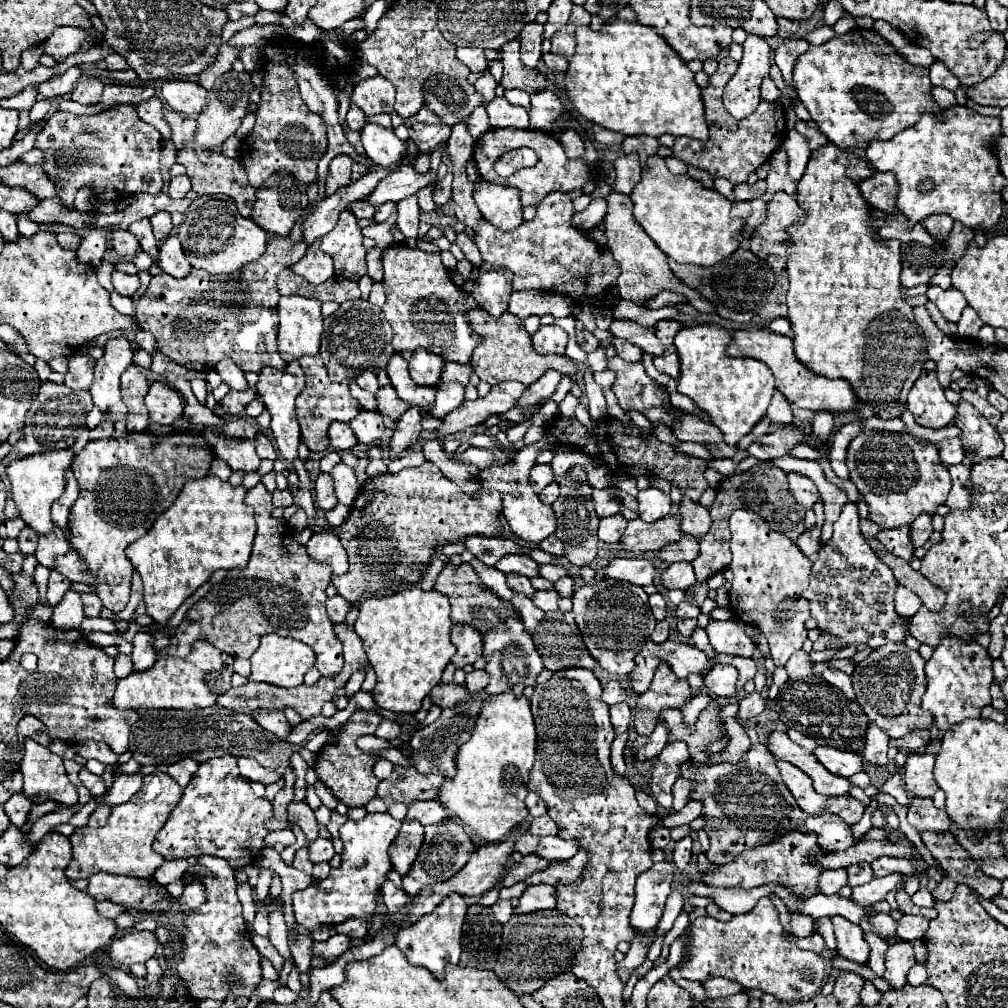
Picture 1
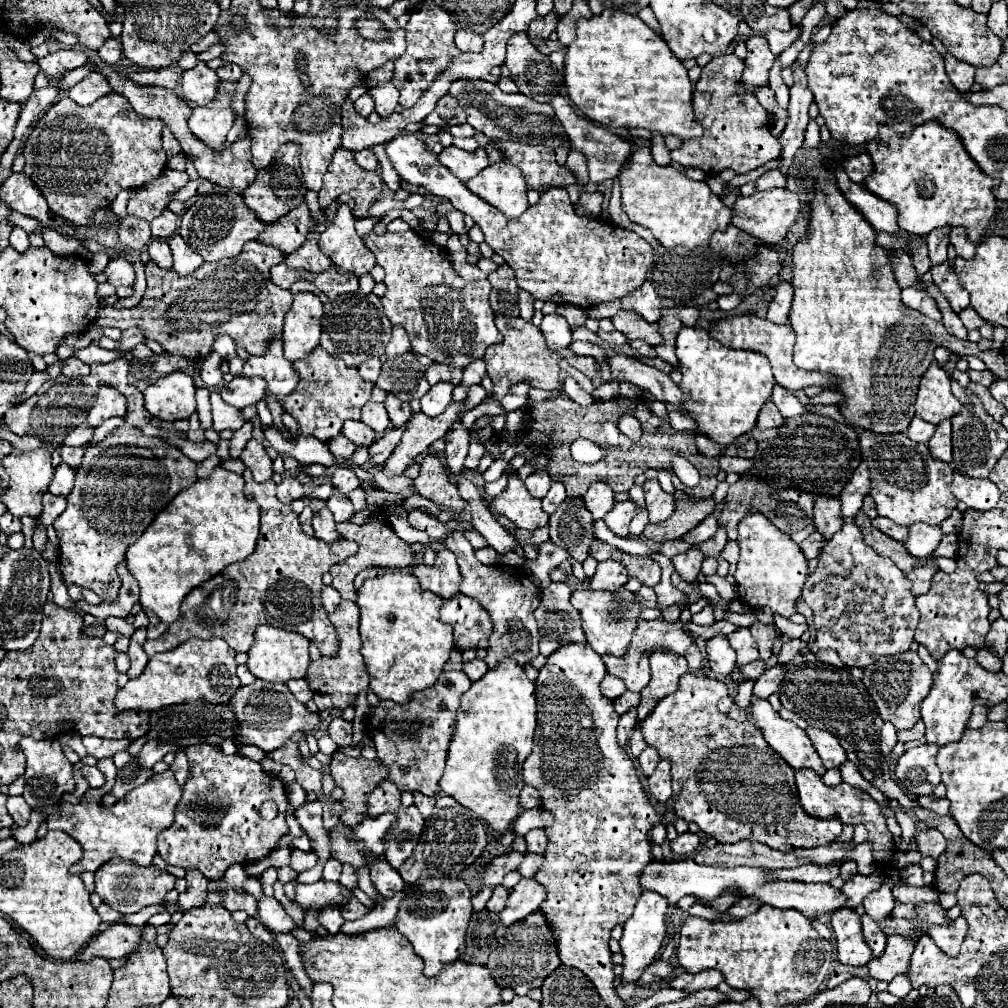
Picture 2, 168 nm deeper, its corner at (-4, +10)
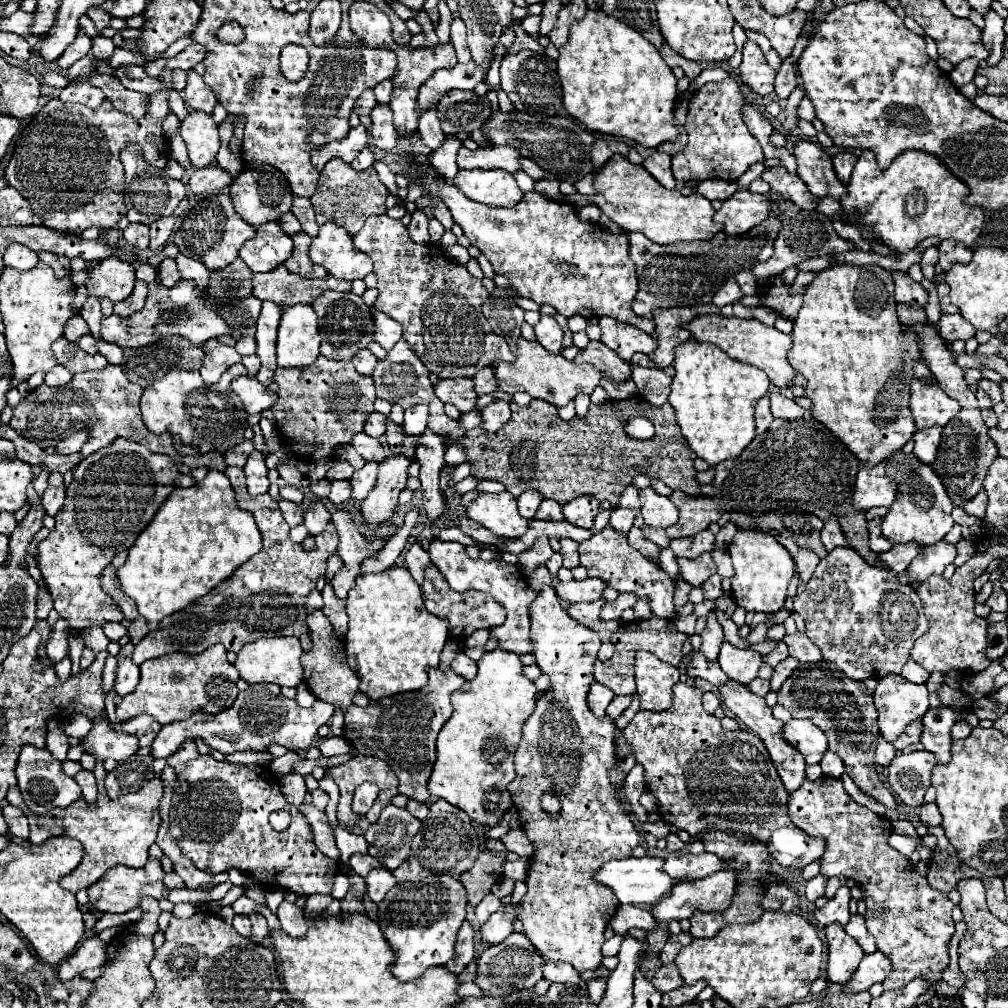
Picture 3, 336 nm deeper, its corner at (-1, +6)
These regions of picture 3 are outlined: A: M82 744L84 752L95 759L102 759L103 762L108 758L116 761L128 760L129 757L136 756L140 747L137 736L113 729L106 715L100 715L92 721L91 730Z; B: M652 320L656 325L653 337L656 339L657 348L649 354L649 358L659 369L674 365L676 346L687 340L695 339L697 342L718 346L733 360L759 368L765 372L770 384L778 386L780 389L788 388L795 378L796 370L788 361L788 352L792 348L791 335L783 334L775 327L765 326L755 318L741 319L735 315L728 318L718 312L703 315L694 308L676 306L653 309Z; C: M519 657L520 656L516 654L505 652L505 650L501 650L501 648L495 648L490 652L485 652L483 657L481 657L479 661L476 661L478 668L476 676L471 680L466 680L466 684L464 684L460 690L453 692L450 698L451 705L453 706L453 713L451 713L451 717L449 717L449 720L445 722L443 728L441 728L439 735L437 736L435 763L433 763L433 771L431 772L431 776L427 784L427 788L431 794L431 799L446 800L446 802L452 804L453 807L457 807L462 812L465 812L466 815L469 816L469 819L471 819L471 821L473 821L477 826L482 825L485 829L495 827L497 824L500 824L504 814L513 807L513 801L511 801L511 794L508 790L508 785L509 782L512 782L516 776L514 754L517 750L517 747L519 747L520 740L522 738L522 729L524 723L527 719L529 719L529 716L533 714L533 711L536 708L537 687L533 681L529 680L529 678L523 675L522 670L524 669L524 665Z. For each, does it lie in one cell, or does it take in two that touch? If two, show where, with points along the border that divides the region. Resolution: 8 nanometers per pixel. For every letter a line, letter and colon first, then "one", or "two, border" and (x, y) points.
A: one
B: two, border (698, 313), (684, 326), (692, 338)
C: one

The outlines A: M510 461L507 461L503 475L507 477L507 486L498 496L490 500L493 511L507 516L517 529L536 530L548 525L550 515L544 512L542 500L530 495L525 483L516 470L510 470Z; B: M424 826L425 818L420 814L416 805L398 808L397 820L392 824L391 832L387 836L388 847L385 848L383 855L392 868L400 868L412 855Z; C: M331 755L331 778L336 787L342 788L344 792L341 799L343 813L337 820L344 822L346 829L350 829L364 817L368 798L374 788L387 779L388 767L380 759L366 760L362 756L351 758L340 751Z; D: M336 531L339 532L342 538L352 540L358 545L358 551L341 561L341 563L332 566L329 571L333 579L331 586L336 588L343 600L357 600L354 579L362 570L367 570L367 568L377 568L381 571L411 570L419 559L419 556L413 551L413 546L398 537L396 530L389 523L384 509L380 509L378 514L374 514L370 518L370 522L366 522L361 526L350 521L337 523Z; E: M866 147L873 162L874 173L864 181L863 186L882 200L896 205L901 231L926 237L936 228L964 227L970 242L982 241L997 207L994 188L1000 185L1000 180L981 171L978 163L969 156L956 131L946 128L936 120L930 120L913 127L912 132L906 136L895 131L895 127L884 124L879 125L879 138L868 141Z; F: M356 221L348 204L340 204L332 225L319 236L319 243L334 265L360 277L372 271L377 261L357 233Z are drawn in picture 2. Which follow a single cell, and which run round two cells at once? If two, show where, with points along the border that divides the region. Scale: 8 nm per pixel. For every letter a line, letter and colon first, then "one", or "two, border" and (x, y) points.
A: one
B: one
C: one
D: one
E: one
F: one

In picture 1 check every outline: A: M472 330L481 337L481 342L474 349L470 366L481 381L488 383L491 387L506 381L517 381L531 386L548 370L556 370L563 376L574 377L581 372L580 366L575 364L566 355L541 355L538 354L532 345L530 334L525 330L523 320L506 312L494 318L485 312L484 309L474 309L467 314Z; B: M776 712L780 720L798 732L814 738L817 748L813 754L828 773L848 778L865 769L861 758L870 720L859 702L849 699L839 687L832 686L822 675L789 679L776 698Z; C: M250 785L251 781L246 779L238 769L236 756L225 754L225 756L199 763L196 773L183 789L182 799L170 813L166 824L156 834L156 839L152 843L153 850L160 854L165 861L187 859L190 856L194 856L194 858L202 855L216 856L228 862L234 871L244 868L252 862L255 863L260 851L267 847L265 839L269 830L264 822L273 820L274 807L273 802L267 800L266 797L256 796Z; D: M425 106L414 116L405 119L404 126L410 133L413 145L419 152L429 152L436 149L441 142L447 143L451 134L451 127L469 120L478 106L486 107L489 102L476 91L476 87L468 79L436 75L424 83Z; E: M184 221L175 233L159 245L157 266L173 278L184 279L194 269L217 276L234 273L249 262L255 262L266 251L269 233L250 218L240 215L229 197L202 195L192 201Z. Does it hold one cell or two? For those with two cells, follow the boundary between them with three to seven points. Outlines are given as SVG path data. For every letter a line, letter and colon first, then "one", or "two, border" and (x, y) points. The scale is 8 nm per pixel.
A: one
B: two, border (818, 746), (835, 747), (860, 755)
C: one
D: two, border (425, 105), (437, 115), (450, 127)
E: two, border (175, 232), (180, 240), (183, 254), (192, 267)

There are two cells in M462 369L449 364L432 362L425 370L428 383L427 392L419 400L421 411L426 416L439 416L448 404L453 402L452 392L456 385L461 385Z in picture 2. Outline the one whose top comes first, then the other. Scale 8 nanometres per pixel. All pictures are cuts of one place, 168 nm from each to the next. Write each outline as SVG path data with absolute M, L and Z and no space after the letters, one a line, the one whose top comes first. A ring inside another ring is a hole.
M432 362L425 370L425 379L428 386L445 381L452 382L454 385L461 385L462 377L461 368L444 363Z
M445 381L428 386L427 392L419 400L421 402L421 411L426 416L439 416L448 404L453 402L452 392L454 392L454 383Z

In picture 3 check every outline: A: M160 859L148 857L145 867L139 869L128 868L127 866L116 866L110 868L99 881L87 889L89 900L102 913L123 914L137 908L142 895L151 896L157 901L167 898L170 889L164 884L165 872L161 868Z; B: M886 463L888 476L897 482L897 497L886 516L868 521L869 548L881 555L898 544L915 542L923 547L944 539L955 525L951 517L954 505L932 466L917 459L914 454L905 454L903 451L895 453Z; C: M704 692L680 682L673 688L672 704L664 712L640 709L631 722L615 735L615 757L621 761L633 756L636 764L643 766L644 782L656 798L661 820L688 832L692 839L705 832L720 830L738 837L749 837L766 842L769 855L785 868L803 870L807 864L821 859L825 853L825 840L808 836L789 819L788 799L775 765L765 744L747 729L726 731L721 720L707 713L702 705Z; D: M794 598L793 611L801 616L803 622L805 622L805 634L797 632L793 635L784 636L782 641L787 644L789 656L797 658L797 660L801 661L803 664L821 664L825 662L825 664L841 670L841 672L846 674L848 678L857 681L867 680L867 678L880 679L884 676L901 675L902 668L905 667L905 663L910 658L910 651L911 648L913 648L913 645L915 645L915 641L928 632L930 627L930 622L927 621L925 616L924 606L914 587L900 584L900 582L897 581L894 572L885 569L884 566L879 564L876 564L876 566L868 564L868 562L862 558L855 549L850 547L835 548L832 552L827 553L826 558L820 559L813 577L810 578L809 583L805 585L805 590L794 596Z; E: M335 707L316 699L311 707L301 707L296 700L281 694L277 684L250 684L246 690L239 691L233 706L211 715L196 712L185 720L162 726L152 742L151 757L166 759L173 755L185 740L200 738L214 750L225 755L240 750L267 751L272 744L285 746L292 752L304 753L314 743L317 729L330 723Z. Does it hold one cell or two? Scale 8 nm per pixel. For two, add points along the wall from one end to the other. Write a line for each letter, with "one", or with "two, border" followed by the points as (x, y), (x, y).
A: one
B: two, border (882, 518), (880, 530), (893, 545)
C: one
D: two, border (805, 634), (820, 651), (824, 661)
E: one

